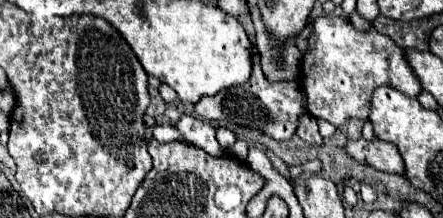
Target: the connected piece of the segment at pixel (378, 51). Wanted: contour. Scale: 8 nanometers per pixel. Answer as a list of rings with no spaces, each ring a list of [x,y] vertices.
[[[330,16],[316,18],[308,26],[312,26],[312,34],[308,38],[308,48],[306,48],[304,58],[302,58],[302,82],[300,82],[300,86],[302,86],[306,100],[308,100],[308,112],[314,118],[322,118],[322,120],[334,124],[336,128],[340,128],[348,118],[368,120],[372,94],[378,86],[394,86],[396,90],[400,90],[412,98],[416,98],[420,94],[422,86],[418,84],[412,68],[404,60],[404,50],[398,48],[388,36],[382,36],[376,30],[370,30],[366,34],[356,32],[354,26],[350,24],[350,20],[340,18],[340,16],[338,16],[338,20],[332,20]]]

